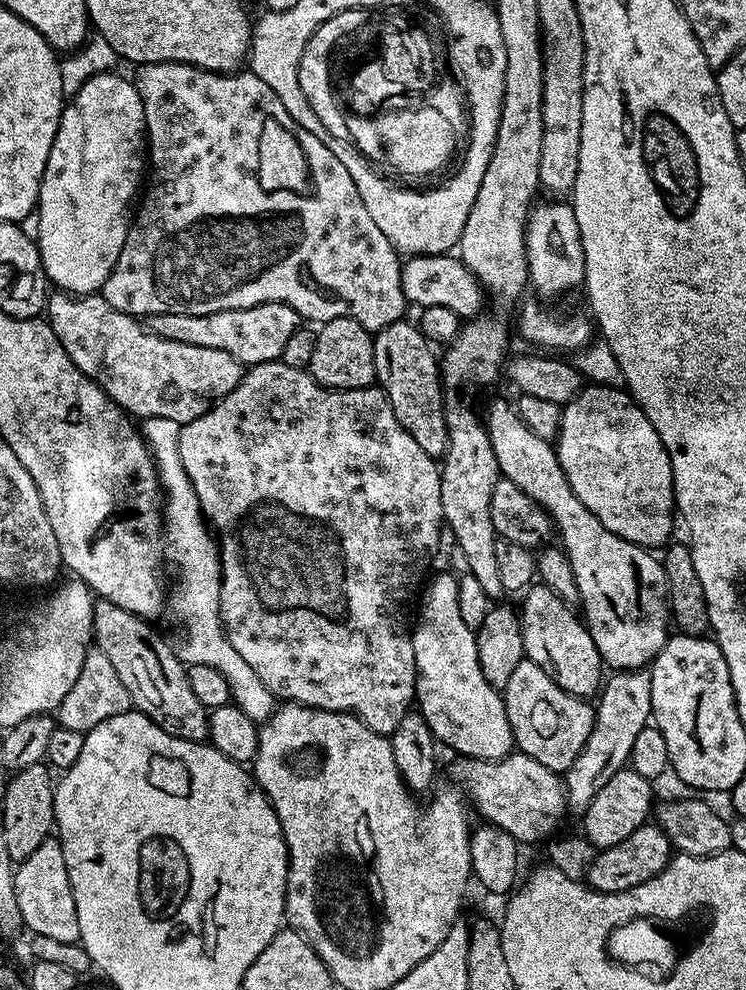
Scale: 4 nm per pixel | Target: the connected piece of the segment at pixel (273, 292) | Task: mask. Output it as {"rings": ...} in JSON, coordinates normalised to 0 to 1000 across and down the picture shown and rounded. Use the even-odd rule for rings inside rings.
{"rings":[[[190,65],[186,66],[180,84],[190,99],[193,112],[193,132],[196,134],[196,158],[201,163],[201,173],[196,178],[196,189],[190,201],[180,214],[180,225],[172,231],[172,239],[164,248],[164,257],[158,257],[158,265],[142,281],[137,297],[153,313],[164,313],[172,319],[197,321],[212,317],[287,317],[298,313],[324,313],[335,309],[346,309],[357,305],[378,305],[389,309],[409,324],[433,325],[472,319],[491,334],[500,337],[511,335],[517,329],[543,322],[544,304],[539,293],[538,256],[525,247],[523,240],[507,232],[501,220],[491,212],[485,200],[480,196],[480,188],[475,188],[475,180],[421,139],[421,135],[405,131],[389,115],[383,115],[383,107],[336,71],[318,71],[310,75],[279,73],[273,69],[261,69],[259,65]]]}

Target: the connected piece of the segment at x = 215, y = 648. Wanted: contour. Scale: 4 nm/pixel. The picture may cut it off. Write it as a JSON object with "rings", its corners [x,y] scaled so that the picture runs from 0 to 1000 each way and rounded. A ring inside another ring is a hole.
{"rings":[[[201,422],[193,424],[190,428],[190,439],[198,452],[204,454],[204,463],[209,466],[209,477],[214,481],[214,491],[220,494],[220,532],[217,534],[217,545],[223,551],[223,562],[231,565],[233,573],[241,577],[241,583],[236,586],[236,591],[228,594],[228,618],[241,629],[241,634],[247,637],[247,647],[239,651],[239,662],[248,672],[275,671],[287,673],[287,677],[294,677],[303,685],[308,693],[311,710],[330,721],[330,725],[345,729],[353,729],[365,724],[365,720],[373,714],[371,704],[366,703],[363,697],[340,681],[340,676],[324,666],[324,661],[308,653],[306,641],[300,639],[300,629],[295,627],[295,559],[291,546],[276,528],[273,519],[268,515],[265,499],[260,499],[260,491],[244,471],[244,463],[239,459],[239,442],[241,441],[243,428],[233,426],[228,422]]]}

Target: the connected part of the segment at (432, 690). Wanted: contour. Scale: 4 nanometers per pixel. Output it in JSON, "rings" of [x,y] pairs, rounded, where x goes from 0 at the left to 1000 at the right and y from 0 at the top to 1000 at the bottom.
{"rings":[[[601,578],[582,582],[572,587],[567,595],[552,636],[558,670],[556,710],[560,712],[563,722],[576,733],[579,742],[594,755],[597,752],[598,755],[618,760],[615,763],[629,768],[670,768],[682,763],[689,756],[686,734],[678,725],[676,704],[666,695],[657,693],[657,689],[651,689],[651,685],[646,685],[646,673],[641,673],[638,640],[635,635],[625,632],[625,628],[619,628],[619,619],[614,612],[615,585],[610,581],[606,583]]]}

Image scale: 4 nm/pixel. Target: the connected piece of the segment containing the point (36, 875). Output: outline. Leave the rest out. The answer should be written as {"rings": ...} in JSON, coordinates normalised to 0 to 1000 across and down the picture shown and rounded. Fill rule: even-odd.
{"rings":[[[66,846],[56,851],[56,855],[51,855],[40,867],[20,874],[16,894],[27,929],[39,937],[39,942],[72,947],[78,952],[106,951],[105,919],[99,915],[94,883],[88,883],[88,867],[83,863],[79,847]]]}

